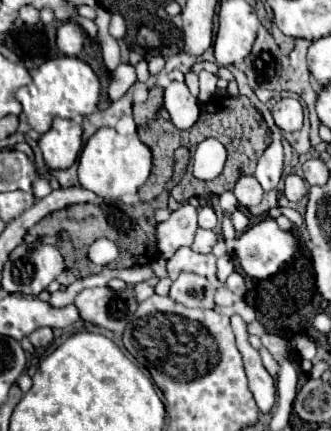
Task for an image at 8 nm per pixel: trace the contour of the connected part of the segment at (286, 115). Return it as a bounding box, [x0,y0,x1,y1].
[273,99,303,133]

